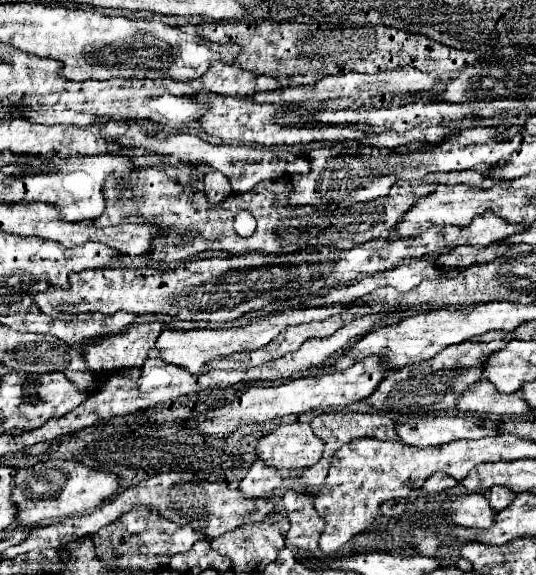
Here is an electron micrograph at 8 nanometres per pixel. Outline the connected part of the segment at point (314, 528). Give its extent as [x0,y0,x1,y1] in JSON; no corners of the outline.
[282,489,324,557]

